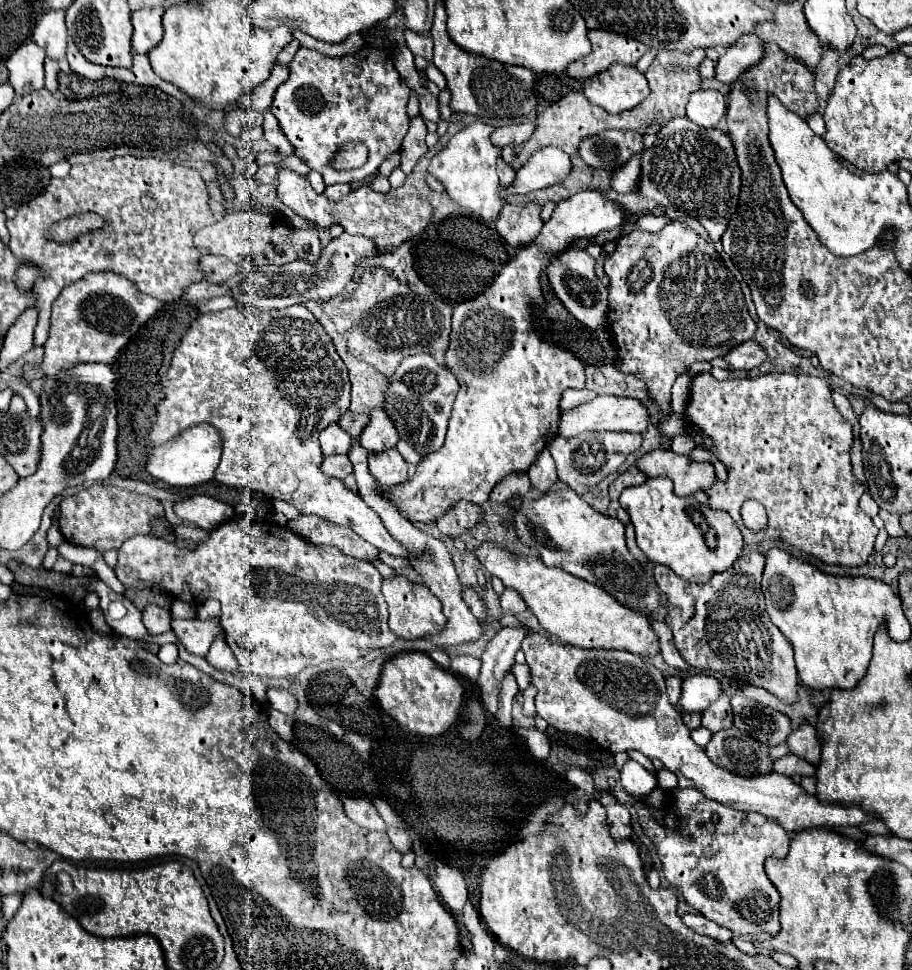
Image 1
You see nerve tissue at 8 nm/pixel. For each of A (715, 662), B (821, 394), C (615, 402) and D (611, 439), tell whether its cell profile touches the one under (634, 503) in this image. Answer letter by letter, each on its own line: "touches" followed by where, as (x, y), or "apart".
A: touches (693, 581)
B: touches (732, 519)
C: apart
D: apart

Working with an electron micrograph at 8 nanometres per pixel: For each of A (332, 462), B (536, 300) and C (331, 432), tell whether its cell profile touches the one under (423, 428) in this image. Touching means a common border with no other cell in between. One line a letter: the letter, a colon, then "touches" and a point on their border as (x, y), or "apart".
A: apart
B: touches (450, 410)
C: apart

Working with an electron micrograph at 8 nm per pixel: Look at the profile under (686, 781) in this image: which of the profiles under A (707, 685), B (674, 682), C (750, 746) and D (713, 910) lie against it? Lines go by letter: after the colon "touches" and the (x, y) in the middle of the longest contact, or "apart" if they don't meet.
A: touches (676, 710)
B: touches (667, 692)
C: touches (731, 769)
D: touches (736, 809)

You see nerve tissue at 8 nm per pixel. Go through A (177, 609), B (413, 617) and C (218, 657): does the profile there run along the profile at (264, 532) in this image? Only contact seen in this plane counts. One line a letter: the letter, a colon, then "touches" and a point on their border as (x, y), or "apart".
A: touches (185, 601)
B: touches (388, 624)
C: touches (230, 649)

